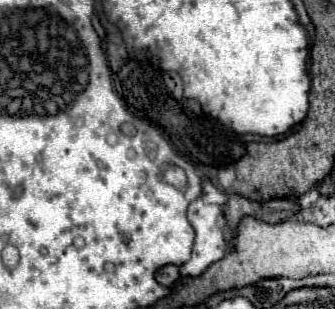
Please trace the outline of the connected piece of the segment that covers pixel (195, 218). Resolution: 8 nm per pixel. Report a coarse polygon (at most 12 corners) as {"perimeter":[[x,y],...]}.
{"perimeter":[[190,203],[196,233],[180,275],[198,277],[226,253],[218,205]]}

